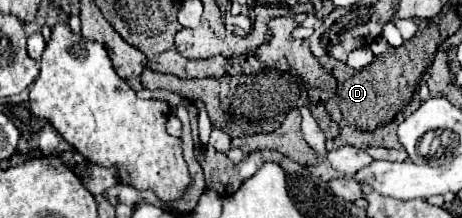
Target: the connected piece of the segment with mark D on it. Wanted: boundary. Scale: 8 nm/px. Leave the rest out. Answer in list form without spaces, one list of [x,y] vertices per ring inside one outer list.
[[[439,16],[433,20],[423,20],[419,24],[417,34],[411,40],[405,40],[403,46],[393,48],[389,46],[387,52],[377,54],[373,62],[361,70],[351,70],[343,62],[335,60],[333,56],[325,54],[319,58],[319,62],[331,70],[331,74],[337,78],[337,96],[325,102],[327,114],[339,124],[341,134],[329,144],[329,150],[341,148],[341,146],[355,146],[355,148],[367,148],[367,146],[383,146],[383,148],[399,148],[397,134],[375,134],[379,126],[391,122],[411,100],[413,92],[417,90],[423,72],[433,62],[433,52],[443,40],[443,22]]]

